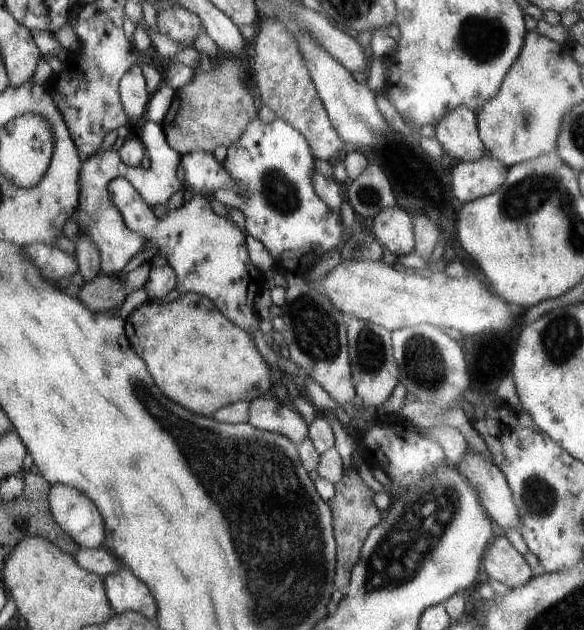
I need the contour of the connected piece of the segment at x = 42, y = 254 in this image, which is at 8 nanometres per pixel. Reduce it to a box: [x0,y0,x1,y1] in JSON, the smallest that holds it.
[24,243,81,281]

